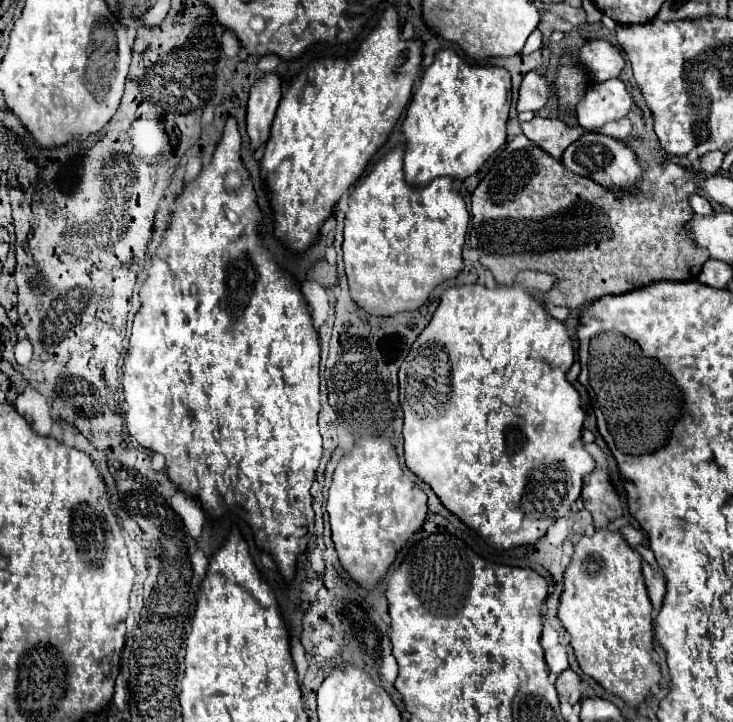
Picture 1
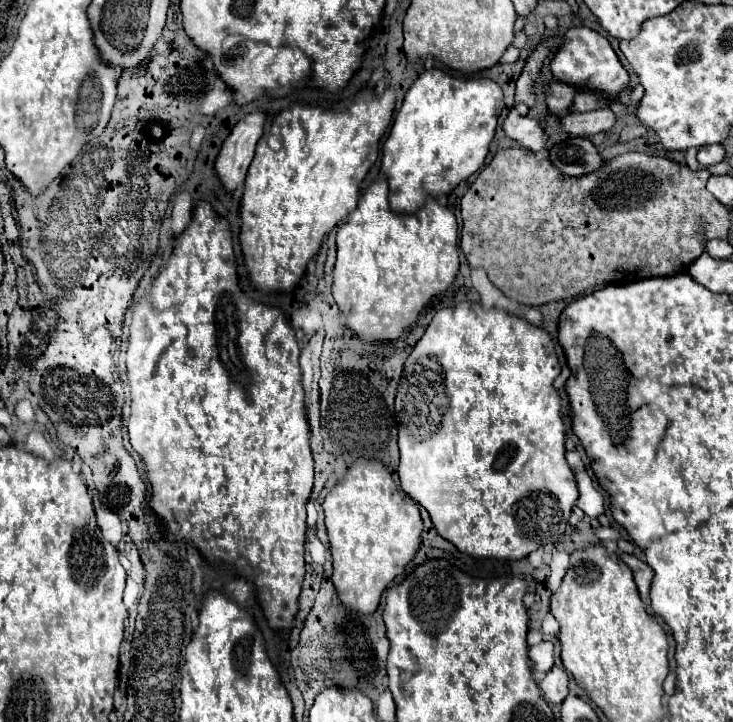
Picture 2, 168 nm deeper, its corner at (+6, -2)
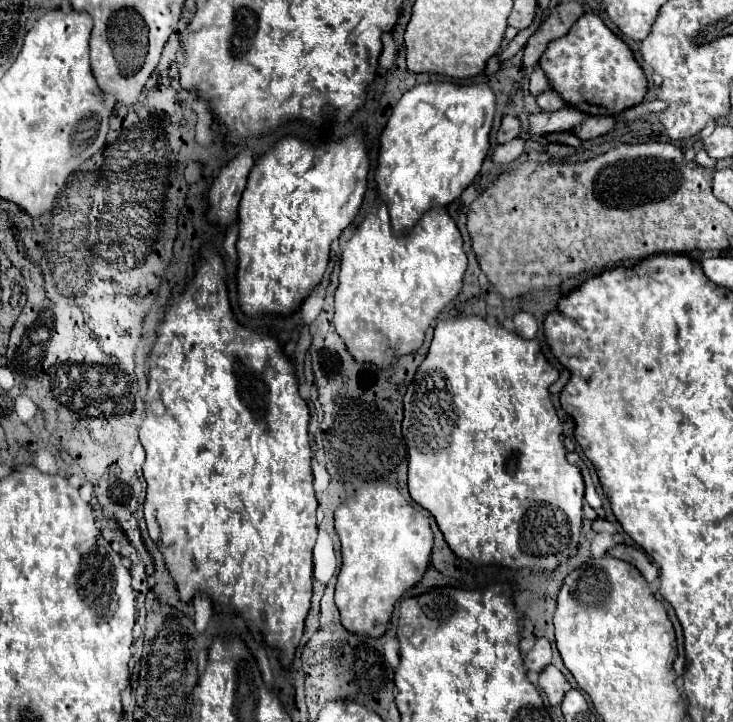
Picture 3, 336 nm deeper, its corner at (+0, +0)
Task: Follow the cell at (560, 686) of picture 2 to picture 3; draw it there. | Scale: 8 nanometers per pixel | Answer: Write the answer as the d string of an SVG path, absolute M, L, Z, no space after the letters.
M546 666L546 668L540 672L538 688L546 694L548 702L554 706L554 704L560 704L560 702L562 702L562 696L564 696L564 692L568 690L568 682L566 682L564 674L562 674L558 668Z

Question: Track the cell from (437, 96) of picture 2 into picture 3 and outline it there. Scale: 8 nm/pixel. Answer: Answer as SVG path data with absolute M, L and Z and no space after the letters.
M428 82L410 88L400 98L380 134L378 168L374 174L378 196L388 206L392 230L396 236L404 236L406 232L410 232L420 216L430 208L448 206L450 202L454 202L474 180L490 148L488 134L494 120L494 108L496 98L486 84L458 86L452 82Z

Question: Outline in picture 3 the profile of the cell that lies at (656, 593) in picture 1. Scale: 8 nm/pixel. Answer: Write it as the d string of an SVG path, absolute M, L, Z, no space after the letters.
M616 544L612 550L608 550L610 556L614 558L620 558L624 562L630 562L632 566L636 566L640 570L640 574L648 580L648 582L654 582L658 578L658 568L656 564L638 548L634 546L626 546L626 544Z

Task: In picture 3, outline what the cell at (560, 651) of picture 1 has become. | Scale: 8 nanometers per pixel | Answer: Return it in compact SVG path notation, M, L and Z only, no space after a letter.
M538 638L536 644L532 646L532 650L524 656L524 666L528 672L542 672L542 668L546 668L552 660L552 650L550 650L550 642L546 638Z

